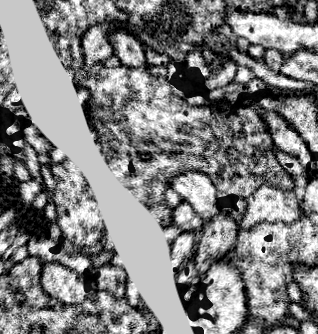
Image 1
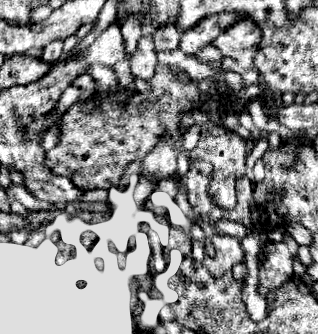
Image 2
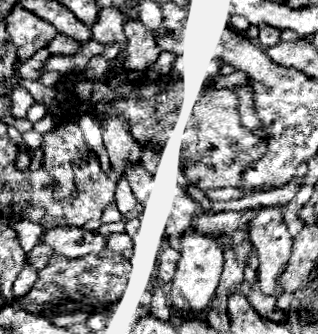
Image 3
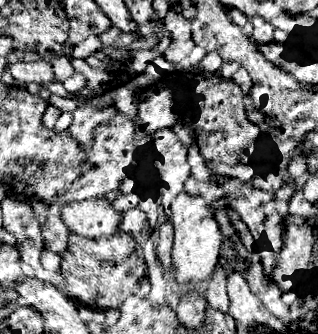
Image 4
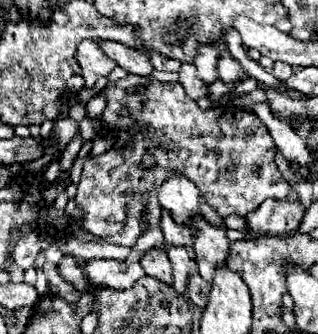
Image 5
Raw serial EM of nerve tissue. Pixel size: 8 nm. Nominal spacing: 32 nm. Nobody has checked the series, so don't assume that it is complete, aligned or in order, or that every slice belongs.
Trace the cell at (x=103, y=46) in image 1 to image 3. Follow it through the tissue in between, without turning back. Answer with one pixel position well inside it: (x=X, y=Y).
(x=28, y=33)

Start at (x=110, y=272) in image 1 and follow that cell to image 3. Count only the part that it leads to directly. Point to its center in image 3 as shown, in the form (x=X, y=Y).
(x=123, y=243)

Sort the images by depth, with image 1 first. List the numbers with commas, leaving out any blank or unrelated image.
1, 5, 2, 3, 4

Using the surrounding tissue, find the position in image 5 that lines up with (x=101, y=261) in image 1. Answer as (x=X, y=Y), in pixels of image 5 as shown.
(x=138, y=248)

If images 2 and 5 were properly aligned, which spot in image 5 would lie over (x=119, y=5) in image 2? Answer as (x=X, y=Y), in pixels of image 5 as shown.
(x=217, y=30)

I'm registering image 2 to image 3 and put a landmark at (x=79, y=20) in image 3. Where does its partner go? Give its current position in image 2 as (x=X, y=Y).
(x=190, y=33)

